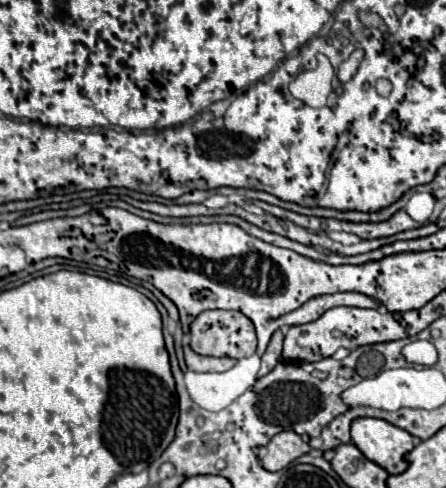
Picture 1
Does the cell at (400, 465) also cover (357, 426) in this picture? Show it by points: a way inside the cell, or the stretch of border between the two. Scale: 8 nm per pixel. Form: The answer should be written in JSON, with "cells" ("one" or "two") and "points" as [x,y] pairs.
{"cells":"one","points":[[397,470],[376,453]]}

